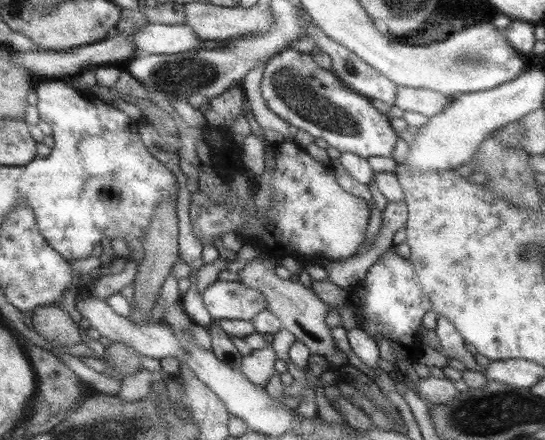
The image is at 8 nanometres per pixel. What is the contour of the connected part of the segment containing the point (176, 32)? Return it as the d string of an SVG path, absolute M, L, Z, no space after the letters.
M152 23L129 34L135 42L136 53L171 55L201 49L204 39L185 24Z

